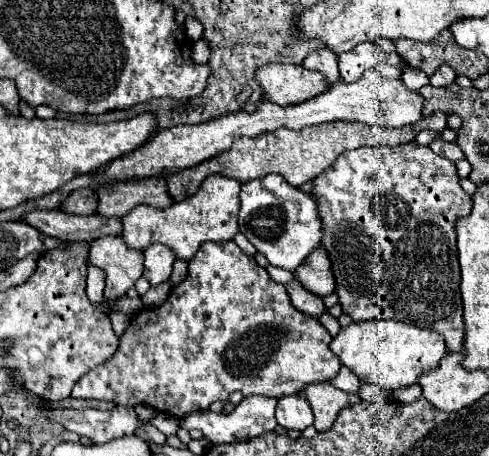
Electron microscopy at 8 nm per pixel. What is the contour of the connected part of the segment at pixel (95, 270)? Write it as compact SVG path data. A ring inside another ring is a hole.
M86 263L88 267L88 297L90 297L90 303L96 307L96 309L102 309L98 303L104 301L104 281L106 281L106 273L100 269L100 267L94 267L92 263Z

